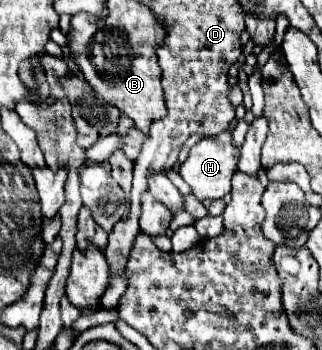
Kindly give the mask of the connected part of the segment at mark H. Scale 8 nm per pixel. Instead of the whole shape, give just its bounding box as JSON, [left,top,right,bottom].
[180,130,240,200]

